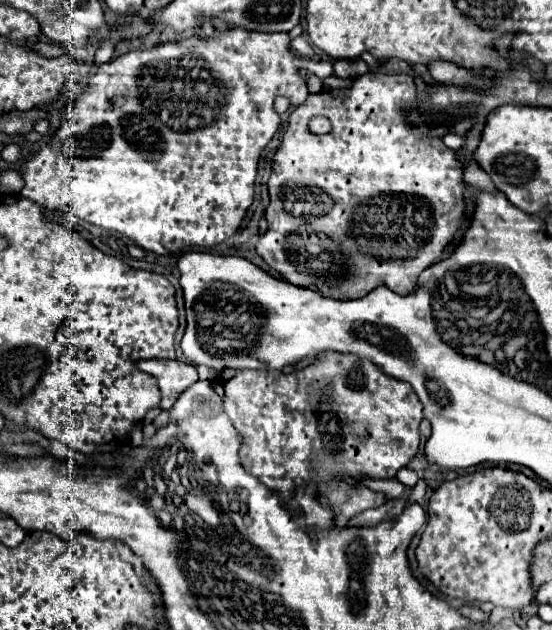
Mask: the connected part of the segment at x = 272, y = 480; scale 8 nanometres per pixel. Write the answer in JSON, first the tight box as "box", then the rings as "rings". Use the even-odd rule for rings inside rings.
{"box":[222,354,422,518],"rings":[[[324,354],[318,362],[290,374],[280,370],[238,370],[222,388],[226,414],[242,436],[240,462],[244,470],[270,490],[276,490],[284,502],[294,498],[296,488],[312,484],[318,492],[316,496],[342,518],[378,508],[386,502],[386,496],[360,484],[360,478],[394,478],[396,472],[416,456],[420,446],[418,426],[422,420],[422,404],[416,392],[408,382],[386,376],[366,358]],[[344,478],[354,478],[356,482],[348,484]]]}

